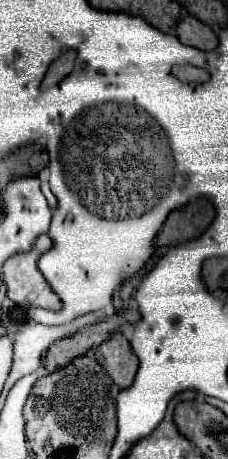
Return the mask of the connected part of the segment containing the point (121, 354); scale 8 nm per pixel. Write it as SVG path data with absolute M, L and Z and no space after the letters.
M121 331L111 333L107 341L95 347L95 359L119 385L119 389L125 389L133 383L133 377L137 373L137 357Z

